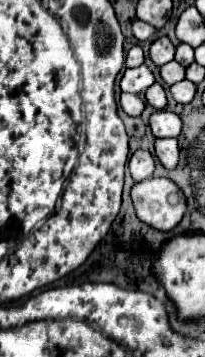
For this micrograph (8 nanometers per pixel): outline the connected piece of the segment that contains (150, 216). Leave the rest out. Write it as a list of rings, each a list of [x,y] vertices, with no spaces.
[[[147,178],[133,184],[131,200],[137,216],[159,230],[171,230],[185,214],[185,198],[169,178]]]

